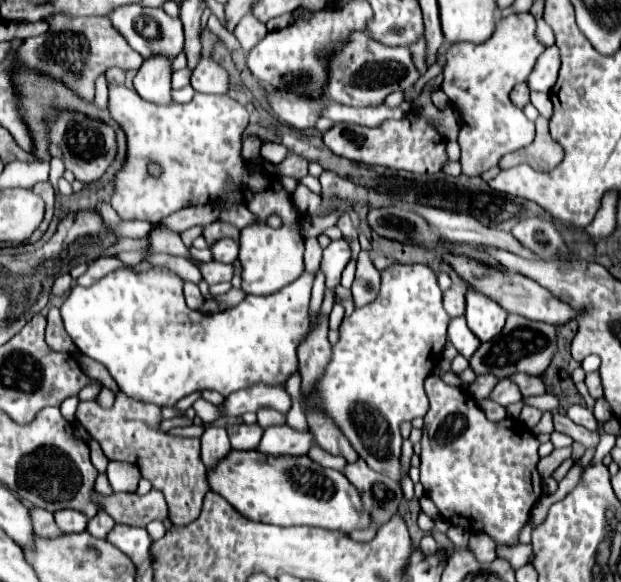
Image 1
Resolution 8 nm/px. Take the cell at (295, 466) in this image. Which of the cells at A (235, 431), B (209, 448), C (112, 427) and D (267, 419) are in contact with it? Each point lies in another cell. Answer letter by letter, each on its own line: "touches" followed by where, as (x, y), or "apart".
A: touches (243, 449)
B: touches (220, 460)
C: touches (207, 481)
D: apart

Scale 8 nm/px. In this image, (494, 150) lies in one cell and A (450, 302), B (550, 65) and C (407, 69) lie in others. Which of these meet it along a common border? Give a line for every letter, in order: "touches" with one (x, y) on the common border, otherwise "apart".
A: apart
B: touches (534, 64)
C: apart

